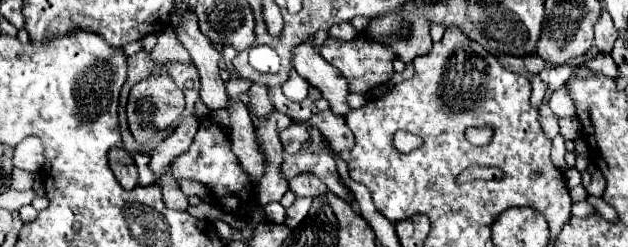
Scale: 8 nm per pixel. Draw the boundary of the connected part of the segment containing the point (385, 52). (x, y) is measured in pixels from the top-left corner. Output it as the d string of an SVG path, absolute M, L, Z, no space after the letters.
M329 38L321 46L321 56L349 80L349 90L357 92L357 94L365 94L365 92L375 90L377 86L387 84L391 76L393 76L391 84L399 84L401 82L401 74L393 74L395 54L385 46L373 44L373 42L365 42L363 38L355 38L355 40L349 40L349 42L339 42L339 40Z

